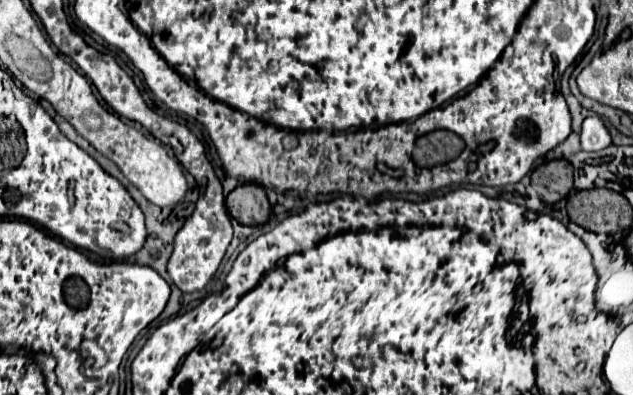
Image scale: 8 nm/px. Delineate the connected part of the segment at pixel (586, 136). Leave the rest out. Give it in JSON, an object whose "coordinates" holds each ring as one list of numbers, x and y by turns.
{"coordinates":[[598,115,586,117,582,123,582,149,584,151,602,151,604,147,608,147,612,143,610,131,604,125,604,119]]}

